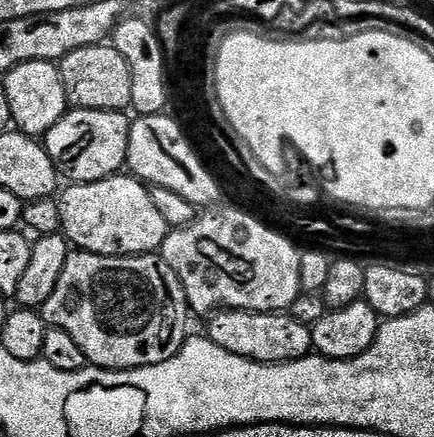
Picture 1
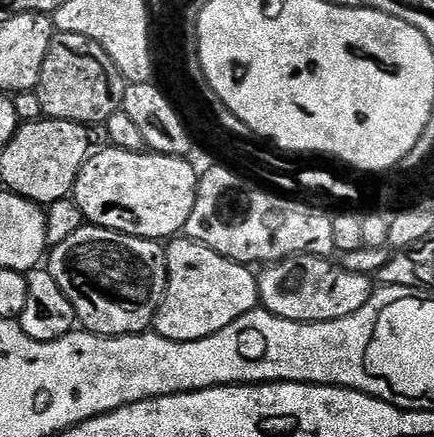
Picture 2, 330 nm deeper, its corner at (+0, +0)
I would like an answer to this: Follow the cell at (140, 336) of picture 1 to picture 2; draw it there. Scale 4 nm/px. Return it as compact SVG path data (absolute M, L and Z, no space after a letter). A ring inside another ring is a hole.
M85 223L66 242L55 245L46 260L54 282L70 298L79 327L95 336L138 336L149 331L168 285L163 243L127 236Z

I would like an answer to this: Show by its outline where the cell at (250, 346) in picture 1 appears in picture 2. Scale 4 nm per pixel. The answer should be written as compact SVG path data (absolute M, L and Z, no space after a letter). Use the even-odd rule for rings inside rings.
M176 238L167 245L164 261L168 267L168 285L154 321L154 331L162 338L174 342L194 342L210 338L210 334L226 330L230 322L238 322L238 318L250 314L260 304L257 273L249 265L239 264L210 250L210 246L202 246L187 238Z

